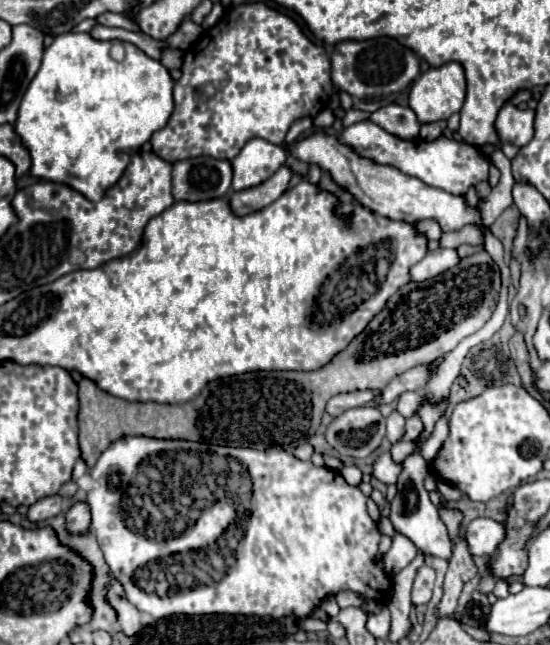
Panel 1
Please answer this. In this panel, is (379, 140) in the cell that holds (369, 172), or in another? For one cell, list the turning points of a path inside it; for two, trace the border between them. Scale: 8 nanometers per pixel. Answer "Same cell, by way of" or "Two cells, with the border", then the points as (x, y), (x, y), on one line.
Two cells, with the border (339, 139), (340, 143), (347, 145), (352, 151), (355, 151), (356, 155), (365, 157), (378, 165), (395, 167), (398, 171), (410, 175)

